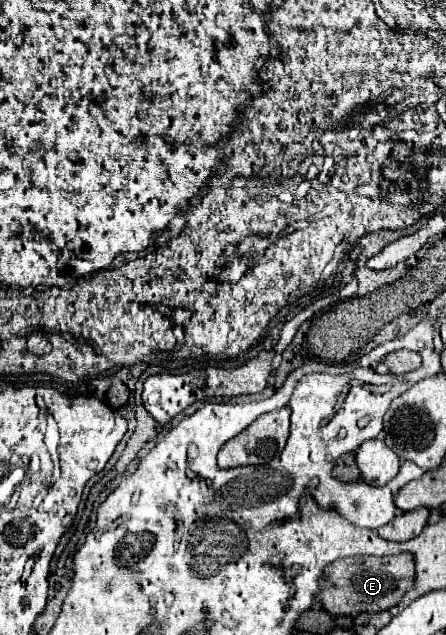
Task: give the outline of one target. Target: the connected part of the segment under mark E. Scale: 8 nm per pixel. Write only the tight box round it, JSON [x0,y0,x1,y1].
[317,554,415,614]

